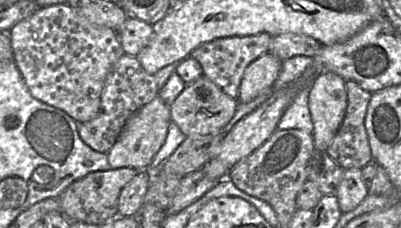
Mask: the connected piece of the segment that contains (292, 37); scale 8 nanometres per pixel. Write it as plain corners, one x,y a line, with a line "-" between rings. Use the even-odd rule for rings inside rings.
284,33
272,37
269,53
284,62
295,56
314,57
321,46
318,41
309,36

